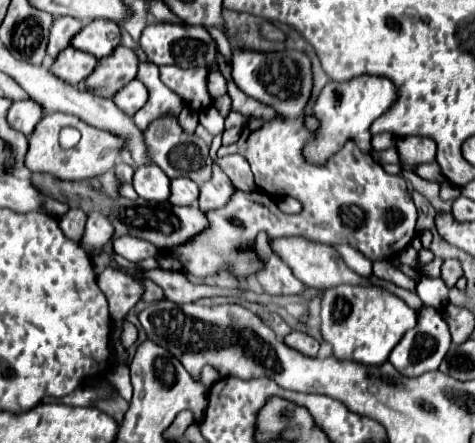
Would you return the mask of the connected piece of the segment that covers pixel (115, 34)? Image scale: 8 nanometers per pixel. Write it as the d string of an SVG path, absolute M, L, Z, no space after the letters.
M92 20L88 26L84 26L72 40L72 46L78 50L86 50L94 54L96 58L110 56L116 46L120 46L122 34L120 26L112 20Z

